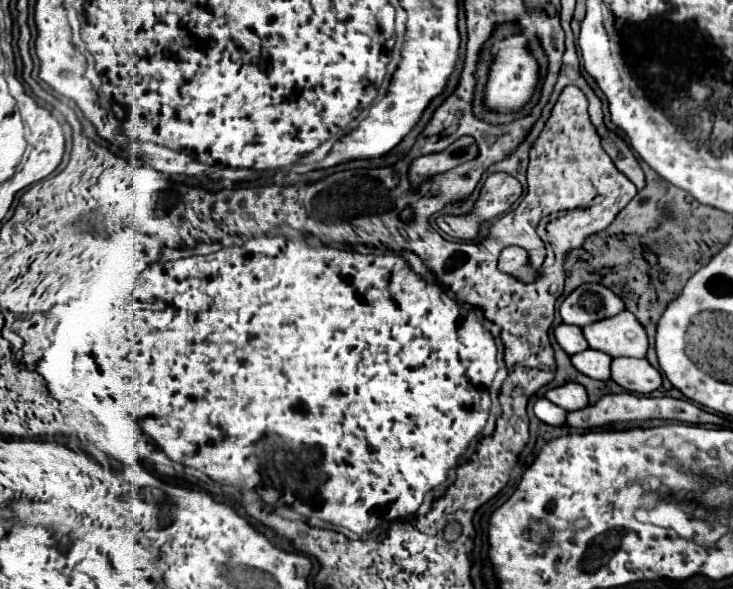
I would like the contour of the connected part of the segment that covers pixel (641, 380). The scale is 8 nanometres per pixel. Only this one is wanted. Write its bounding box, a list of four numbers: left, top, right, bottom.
[612,357,662,395]

